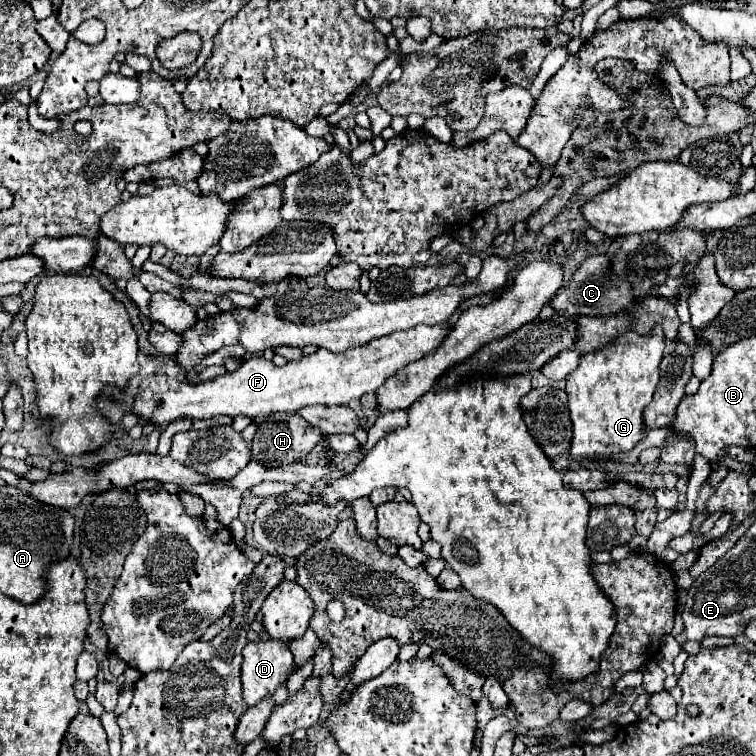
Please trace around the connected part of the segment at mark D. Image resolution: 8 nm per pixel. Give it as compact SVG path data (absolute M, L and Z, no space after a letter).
M254 641L244 647L244 661L242 661L242 697L248 707L256 705L258 701L272 697L274 691L284 685L290 675L294 673L294 655L284 641Z

